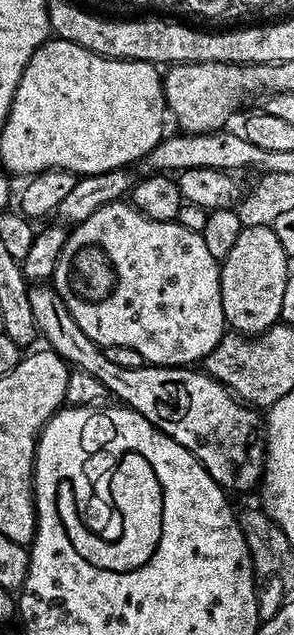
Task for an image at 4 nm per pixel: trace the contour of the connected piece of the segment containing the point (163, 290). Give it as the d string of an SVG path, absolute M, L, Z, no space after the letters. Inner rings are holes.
M118 200L109 206L101 206L101 210L97 210L97 214L89 214L89 218L85 218L68 231L67 241L57 260L53 286L65 302L69 314L73 314L73 322L77 322L77 326L81 326L81 330L85 330L85 334L94 344L98 344L104 349L113 346L129 346L133 350L137 350L137 354L141 354L141 358L146 363L158 364L164 368L177 368L202 362L219 345L220 338L225 334L221 286L219 285L220 267L220 261L215 260L213 254L209 254L209 249L205 247L200 233L189 230L174 220L157 222L145 213L138 212L134 204Z

